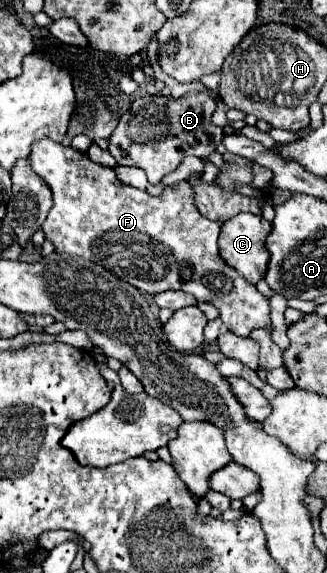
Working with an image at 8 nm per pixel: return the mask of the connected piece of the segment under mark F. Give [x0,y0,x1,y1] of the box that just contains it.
[28,139,270,337]

